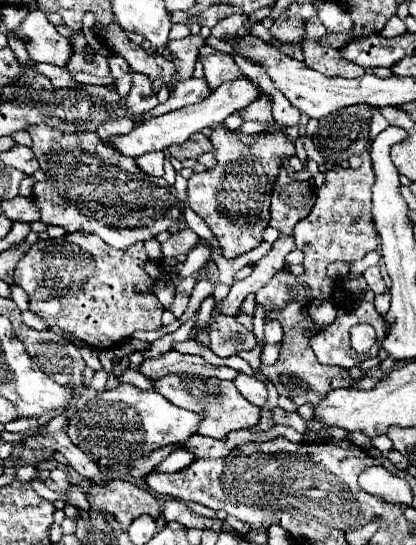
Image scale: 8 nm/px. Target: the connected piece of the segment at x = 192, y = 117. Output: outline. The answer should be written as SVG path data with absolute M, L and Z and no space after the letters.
M238 78L234 82L226 82L222 86L218 86L208 98L204 98L202 102L194 104L194 106L186 106L186 108L180 108L180 110L174 110L170 114L162 114L158 118L150 118L150 120L144 120L140 124L134 126L132 132L128 134L120 134L120 136L114 136L110 140L106 140L106 144L114 146L114 150L118 150L120 154L124 156L132 156L132 158L138 158L146 152L152 152L152 150L166 150L168 146L172 144L182 144L186 142L192 134L200 132L202 128L208 128L212 124L220 124L224 122L230 114L242 110L244 106L248 106L250 102L254 102L254 98L260 98L260 86L256 86L250 78Z

